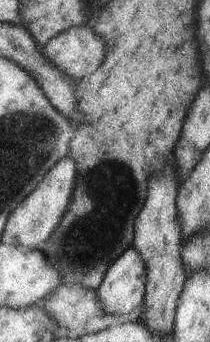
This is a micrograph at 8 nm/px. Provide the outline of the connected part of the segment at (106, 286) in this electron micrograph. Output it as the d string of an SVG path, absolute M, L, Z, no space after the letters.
M129 246L106 269L94 293L103 314L123 315L143 299L146 267L140 253Z

